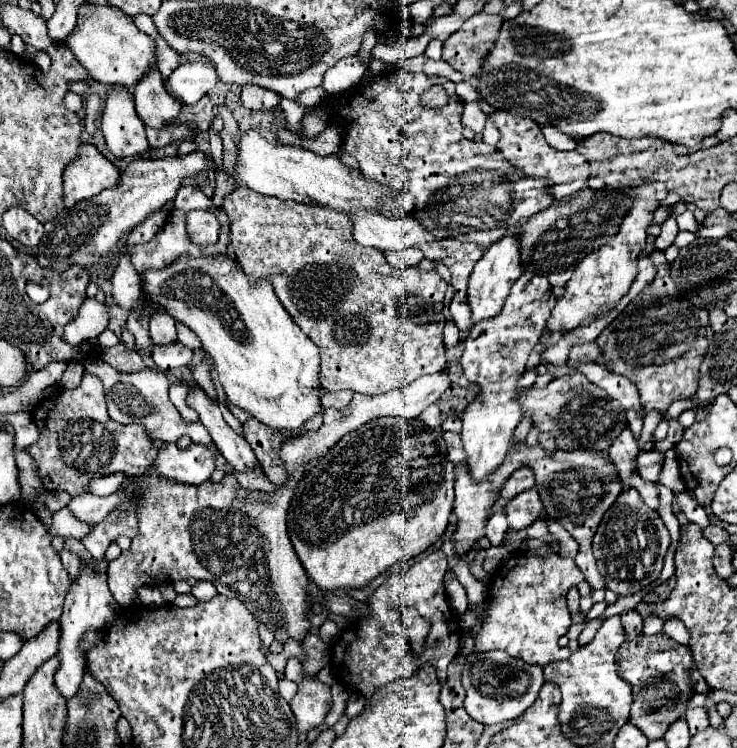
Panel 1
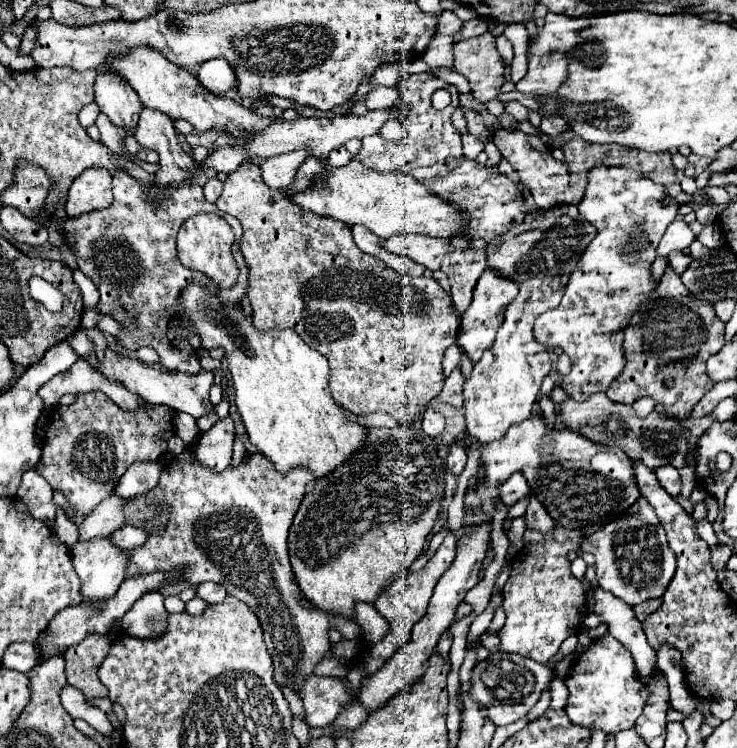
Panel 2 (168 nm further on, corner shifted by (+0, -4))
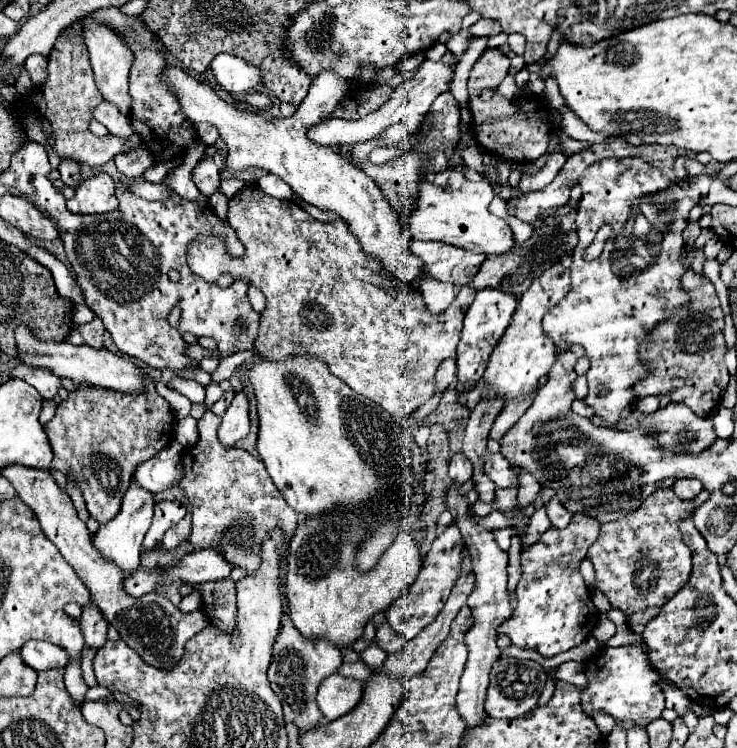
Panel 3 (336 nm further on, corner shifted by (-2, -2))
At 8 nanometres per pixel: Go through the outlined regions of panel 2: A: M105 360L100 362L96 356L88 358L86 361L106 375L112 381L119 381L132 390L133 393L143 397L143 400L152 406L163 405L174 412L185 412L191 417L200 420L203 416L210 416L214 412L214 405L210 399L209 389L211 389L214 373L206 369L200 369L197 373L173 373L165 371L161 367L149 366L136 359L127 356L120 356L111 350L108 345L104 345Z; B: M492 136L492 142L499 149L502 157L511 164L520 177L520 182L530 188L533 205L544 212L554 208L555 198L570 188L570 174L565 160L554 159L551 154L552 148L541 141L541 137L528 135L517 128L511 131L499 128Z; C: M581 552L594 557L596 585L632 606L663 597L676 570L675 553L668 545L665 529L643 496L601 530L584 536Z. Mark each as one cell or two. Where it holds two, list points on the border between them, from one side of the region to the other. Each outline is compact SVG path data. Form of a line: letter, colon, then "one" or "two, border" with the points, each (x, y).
A: one
B: one
C: one

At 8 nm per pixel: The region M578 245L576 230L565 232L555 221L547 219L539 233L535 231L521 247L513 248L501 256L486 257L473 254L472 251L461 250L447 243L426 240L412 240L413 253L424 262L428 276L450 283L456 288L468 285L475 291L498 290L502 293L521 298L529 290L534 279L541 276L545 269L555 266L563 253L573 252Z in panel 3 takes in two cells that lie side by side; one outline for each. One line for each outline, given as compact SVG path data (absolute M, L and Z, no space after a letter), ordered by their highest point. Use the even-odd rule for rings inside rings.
M547 219L543 229L539 229L539 233L535 231L521 247L513 248L501 256L487 257L468 286L475 291L498 290L514 295L515 298L521 298L525 291L529 290L534 279L541 276L545 269L555 266L563 253L573 252L576 245L578 245L576 230L565 232L555 221Z
M414 239L411 248L424 262L428 276L450 283L456 288L468 285L487 258L437 241Z

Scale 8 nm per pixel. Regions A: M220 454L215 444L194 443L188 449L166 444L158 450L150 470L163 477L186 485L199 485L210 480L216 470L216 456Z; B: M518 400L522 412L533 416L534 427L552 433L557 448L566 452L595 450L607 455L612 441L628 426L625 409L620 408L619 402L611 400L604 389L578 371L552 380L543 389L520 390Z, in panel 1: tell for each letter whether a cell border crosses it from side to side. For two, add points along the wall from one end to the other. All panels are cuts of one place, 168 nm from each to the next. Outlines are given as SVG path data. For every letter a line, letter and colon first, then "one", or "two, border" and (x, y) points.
A: one
B: one

